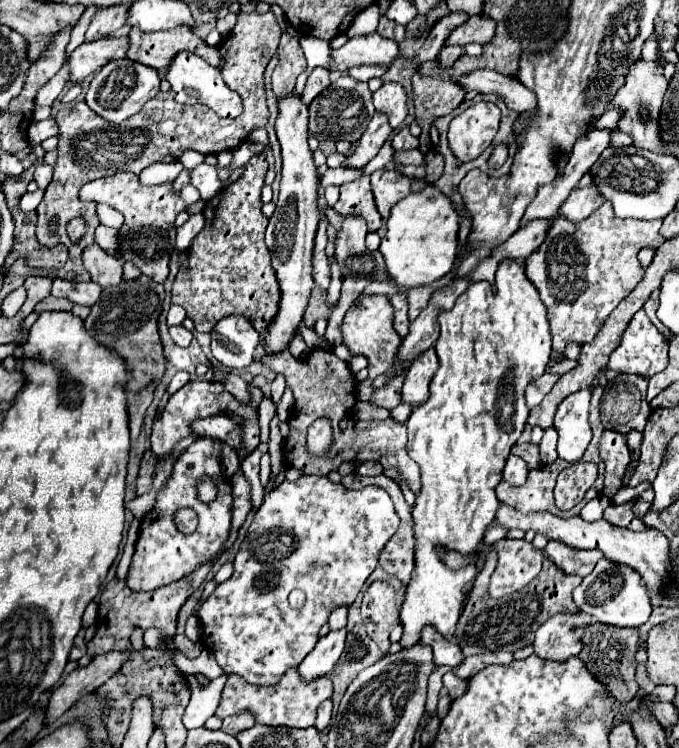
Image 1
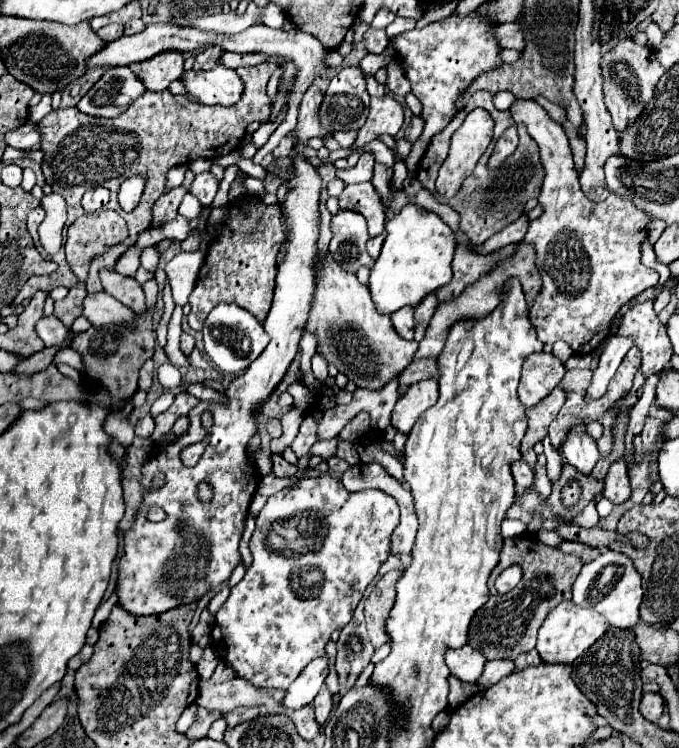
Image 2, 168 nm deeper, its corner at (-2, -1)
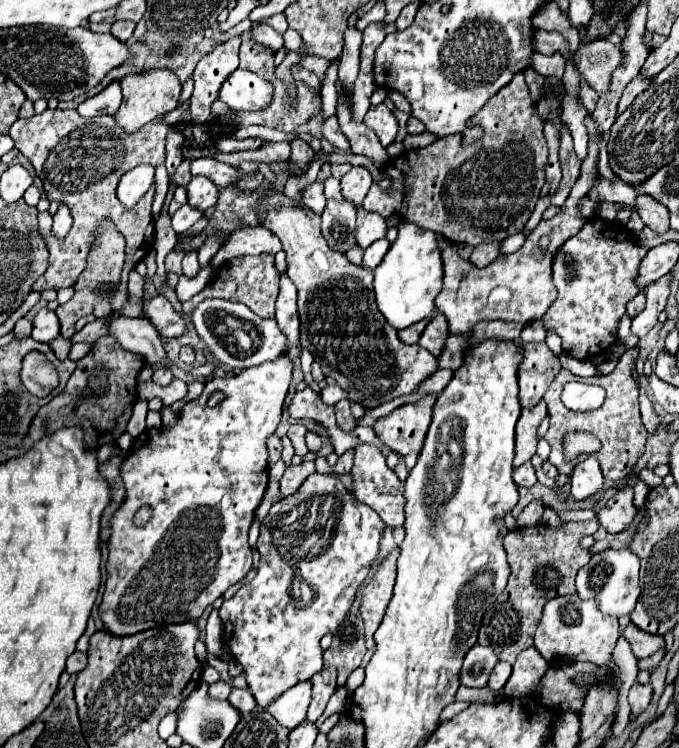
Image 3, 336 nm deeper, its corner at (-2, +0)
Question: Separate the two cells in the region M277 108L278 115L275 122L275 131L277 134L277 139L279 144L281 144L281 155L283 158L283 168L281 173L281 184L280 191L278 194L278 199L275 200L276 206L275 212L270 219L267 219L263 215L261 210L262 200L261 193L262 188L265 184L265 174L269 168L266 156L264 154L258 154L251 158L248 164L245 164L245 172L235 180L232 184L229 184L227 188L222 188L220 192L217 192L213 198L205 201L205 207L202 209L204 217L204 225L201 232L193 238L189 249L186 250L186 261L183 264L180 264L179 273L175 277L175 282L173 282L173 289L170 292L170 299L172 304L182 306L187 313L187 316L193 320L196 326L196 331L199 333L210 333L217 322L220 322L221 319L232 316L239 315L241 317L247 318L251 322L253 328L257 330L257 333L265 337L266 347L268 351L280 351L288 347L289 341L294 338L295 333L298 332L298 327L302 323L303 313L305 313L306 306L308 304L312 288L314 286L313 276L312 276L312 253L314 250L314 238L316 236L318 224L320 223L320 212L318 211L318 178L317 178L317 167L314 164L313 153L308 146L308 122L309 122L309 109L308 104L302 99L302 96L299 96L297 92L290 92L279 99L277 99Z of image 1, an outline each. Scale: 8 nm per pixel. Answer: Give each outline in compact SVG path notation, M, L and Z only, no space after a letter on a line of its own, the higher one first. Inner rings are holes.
M290 92L277 99L278 115L275 122L275 131L279 144L283 168L278 199L275 200L275 212L268 219L265 232L265 241L269 249L273 269L281 287L280 310L273 319L272 325L266 331L264 337L268 351L280 351L288 347L289 341L298 332L302 323L312 288L314 286L312 276L312 253L314 250L314 238L320 212L318 211L318 178L317 167L314 164L313 153L308 146L308 104L297 92Z
M263 153L252 157L250 162L245 164L245 172L235 182L205 201L205 207L202 209L203 229L191 241L189 249L186 250L186 261L180 264L179 273L173 282L171 303L186 310L187 316L195 323L197 333L210 333L221 319L239 315L247 318L257 333L264 336L280 310L281 287L265 241L268 219L261 210L261 189L269 168L265 158Z

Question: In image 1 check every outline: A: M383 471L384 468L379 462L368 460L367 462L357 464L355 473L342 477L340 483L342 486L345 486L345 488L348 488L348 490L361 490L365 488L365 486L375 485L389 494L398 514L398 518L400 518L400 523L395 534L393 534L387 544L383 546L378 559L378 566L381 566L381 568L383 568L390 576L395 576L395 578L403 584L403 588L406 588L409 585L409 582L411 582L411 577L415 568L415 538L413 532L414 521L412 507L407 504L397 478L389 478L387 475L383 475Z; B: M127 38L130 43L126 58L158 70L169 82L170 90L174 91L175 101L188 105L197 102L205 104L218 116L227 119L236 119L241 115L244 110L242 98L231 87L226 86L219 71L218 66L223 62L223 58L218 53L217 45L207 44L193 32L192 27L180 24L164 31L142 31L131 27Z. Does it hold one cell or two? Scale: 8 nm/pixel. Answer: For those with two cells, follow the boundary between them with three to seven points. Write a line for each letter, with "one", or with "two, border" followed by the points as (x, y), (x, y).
A: two, border (355, 473), (367, 476), (382, 474)
B: two, border (217, 67), (211, 65), (195, 53), (182, 49), (170, 60), (163, 75)

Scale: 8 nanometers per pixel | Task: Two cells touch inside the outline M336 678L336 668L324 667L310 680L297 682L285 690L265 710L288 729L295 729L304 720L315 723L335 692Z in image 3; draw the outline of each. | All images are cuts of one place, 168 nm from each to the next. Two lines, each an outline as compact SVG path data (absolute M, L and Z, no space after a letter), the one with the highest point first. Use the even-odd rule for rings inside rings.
M324 667L310 679L312 682L312 699L306 714L306 720L315 723L323 714L325 706L327 706L337 687L336 678L336 668Z
M311 680L297 682L293 687L266 706L266 712L271 714L275 721L288 729L295 729L298 724L306 720L308 707L312 699Z

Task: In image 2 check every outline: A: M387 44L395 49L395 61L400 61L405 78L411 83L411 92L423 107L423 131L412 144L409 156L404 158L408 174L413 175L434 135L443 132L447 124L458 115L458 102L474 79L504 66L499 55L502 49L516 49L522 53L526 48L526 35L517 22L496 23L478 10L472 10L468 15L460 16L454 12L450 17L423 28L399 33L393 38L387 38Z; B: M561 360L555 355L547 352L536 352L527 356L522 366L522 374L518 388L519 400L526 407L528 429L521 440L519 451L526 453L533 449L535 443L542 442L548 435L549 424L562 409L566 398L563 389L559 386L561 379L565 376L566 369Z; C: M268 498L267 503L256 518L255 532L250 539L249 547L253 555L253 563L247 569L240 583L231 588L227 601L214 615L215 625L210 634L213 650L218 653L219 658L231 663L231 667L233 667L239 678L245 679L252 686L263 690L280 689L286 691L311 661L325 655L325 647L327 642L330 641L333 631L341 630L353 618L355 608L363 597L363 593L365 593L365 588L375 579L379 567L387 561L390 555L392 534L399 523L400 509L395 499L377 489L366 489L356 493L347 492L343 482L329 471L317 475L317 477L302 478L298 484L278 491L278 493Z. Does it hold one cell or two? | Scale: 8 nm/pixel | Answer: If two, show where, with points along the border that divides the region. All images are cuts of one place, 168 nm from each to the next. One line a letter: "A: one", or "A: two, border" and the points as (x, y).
A: two, border (496, 23), (491, 27), (491, 30), (502, 48)
B: two, border (558, 386), (555, 386), (535, 404), (526, 408)
C: one

